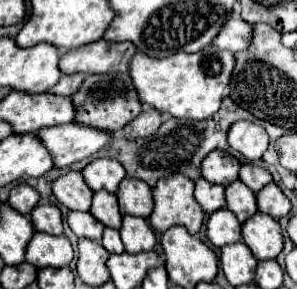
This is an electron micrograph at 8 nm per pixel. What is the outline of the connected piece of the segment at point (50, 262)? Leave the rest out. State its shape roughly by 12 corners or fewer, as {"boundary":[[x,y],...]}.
{"boundary":[[35,233],[27,261],[37,269],[65,267],[73,259],[65,235]]}

